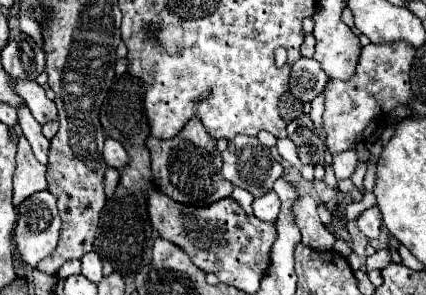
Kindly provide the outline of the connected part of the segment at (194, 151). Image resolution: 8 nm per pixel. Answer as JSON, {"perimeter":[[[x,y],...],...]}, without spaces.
{"perimeter":[[[198,118],[190,120],[184,130],[172,140],[146,140],[150,148],[154,186],[166,196],[186,206],[206,206],[232,196],[232,184],[222,178],[222,156],[216,150],[216,140],[206,136]]]}

